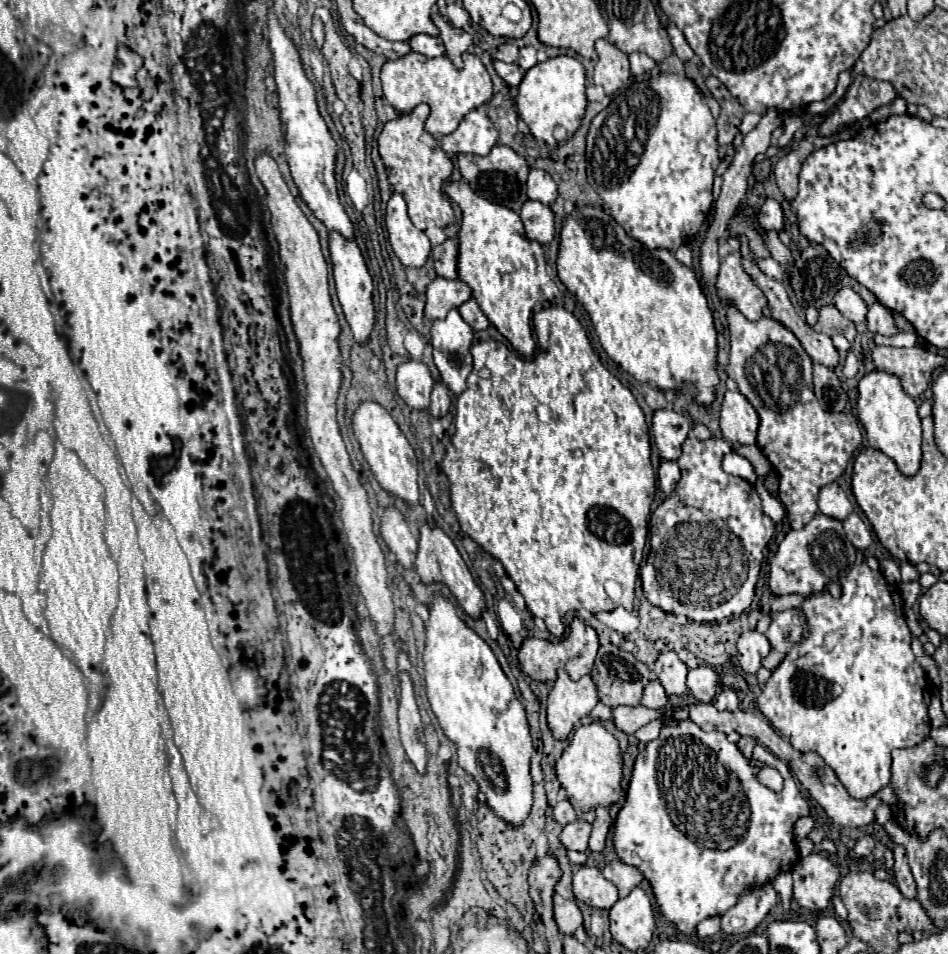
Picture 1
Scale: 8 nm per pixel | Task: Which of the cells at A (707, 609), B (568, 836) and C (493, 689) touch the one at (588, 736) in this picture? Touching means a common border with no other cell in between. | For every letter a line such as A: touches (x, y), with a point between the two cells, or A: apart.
A: apart
B: touches (585, 820)
C: apart

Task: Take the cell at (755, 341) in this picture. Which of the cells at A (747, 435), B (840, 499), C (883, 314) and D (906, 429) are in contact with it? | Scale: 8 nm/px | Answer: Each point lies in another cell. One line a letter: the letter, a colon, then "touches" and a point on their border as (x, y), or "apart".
A: touches (753, 409)
B: touches (819, 494)
C: apart
D: touches (859, 422)

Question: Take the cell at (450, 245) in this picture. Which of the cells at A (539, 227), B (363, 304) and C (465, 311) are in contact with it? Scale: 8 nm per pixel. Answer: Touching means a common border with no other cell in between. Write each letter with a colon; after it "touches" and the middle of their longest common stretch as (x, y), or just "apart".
A: apart
B: apart
C: apart

